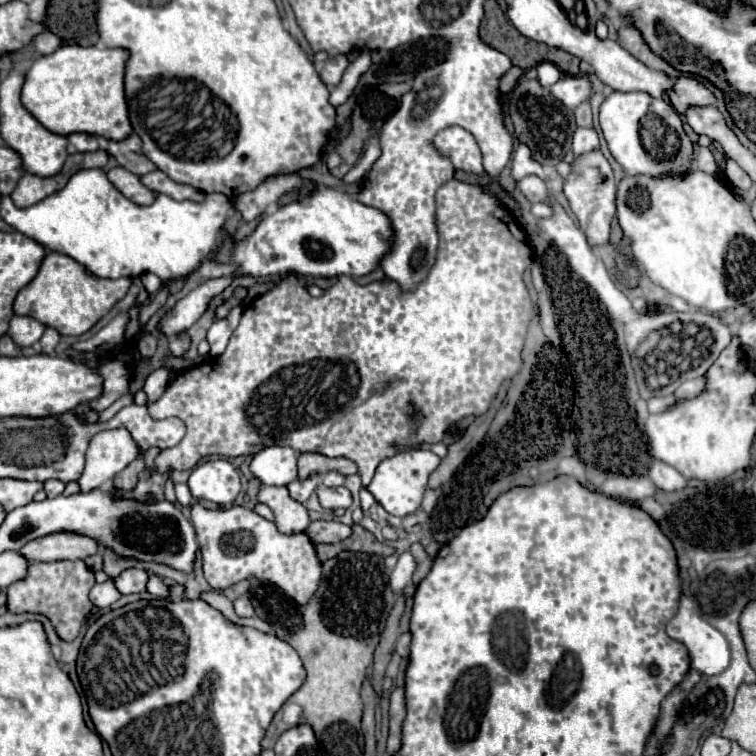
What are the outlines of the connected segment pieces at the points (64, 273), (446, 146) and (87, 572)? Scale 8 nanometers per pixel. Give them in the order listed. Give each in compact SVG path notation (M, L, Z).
M48 253L34 281L16 295L14 313L34 317L46 327L54 327L60 335L78 337L104 317L126 295L131 285L131 278L102 279L86 273L86 269L68 255Z
M452 125L452 127L438 131L436 137L432 139L432 147L440 155L448 157L452 161L454 169L472 173L472 175L486 175L486 171L482 167L480 147L478 147L474 135L470 131L466 131L464 127Z
M56 561L56 563L30 563L28 575L8 587L8 609L12 613L46 613L64 641L78 637L92 603L88 599L94 587L94 573L84 561Z

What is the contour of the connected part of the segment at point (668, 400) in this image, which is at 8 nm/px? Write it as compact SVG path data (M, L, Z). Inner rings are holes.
M672 395L670 397L654 397L654 399L648 401L648 411L650 413L660 413L660 411L670 409L674 403L676 403L676 399Z

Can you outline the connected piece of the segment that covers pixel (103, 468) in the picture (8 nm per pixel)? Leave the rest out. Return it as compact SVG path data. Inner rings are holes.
M118 427L96 433L86 451L86 469L78 479L82 491L110 485L114 475L126 469L138 455L140 447L136 445L128 429Z

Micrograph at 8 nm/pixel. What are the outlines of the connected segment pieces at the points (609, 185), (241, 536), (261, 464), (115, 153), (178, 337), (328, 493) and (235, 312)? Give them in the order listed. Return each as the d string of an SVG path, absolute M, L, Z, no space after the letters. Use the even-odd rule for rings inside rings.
M600 149L574 157L570 165L572 165L572 171L564 181L564 195L570 203L570 209L578 217L580 229L586 233L588 241L592 245L606 245L610 237L610 223L616 215L616 203L614 203L616 201L616 179L614 179L612 167Z
M196 503L192 505L192 523L200 543L204 577L212 589L226 589L252 575L274 583L298 605L304 605L320 585L320 561L306 533L280 535L272 521L240 505L232 505L228 511L210 511Z
M264 447L252 457L250 471L264 485L286 487L296 479L296 459L298 453L290 447Z
M136 133L122 141L108 141L106 151L118 161L120 167L126 167L134 175L146 175L156 169L156 165L142 153L140 137Z
M176 333L170 337L170 355L182 357L190 349L190 335L188 333Z
M318 487L318 497L320 497L320 505L324 509L348 509L352 505L352 495L346 487Z
M242 305L234 307L226 319L216 321L216 323L208 329L208 343L210 343L210 355L212 355L212 357L218 357L218 355L224 353L224 347L228 345L228 339L230 339L232 329L234 329L232 325L238 325L238 319L240 319L240 315L242 315L242 309L244 309Z

